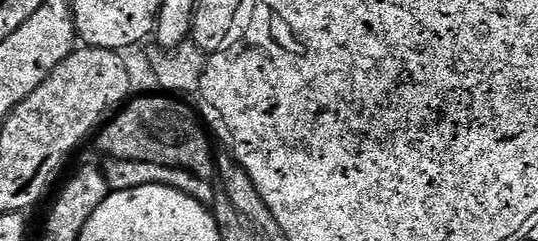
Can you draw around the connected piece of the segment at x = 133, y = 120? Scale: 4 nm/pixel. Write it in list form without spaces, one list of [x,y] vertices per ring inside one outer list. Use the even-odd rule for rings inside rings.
[[[173,95],[157,96],[161,97],[134,96],[120,112],[113,115],[118,117],[110,116],[96,134],[98,147],[106,153],[106,158],[115,161],[159,163],[163,167],[186,169],[199,179],[213,181],[217,165],[213,162],[213,149],[209,146],[209,137],[204,127],[197,122],[196,115],[181,102],[184,100]]]

